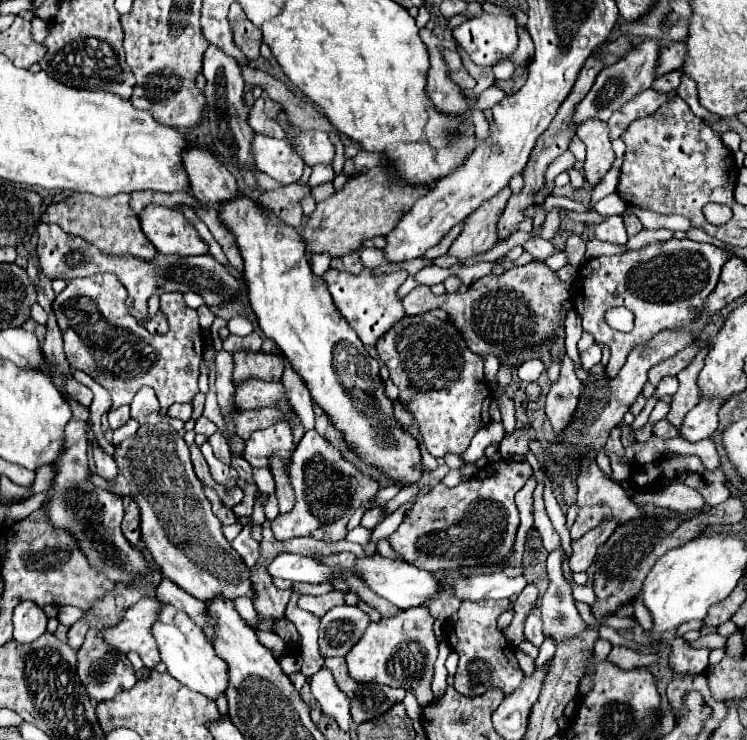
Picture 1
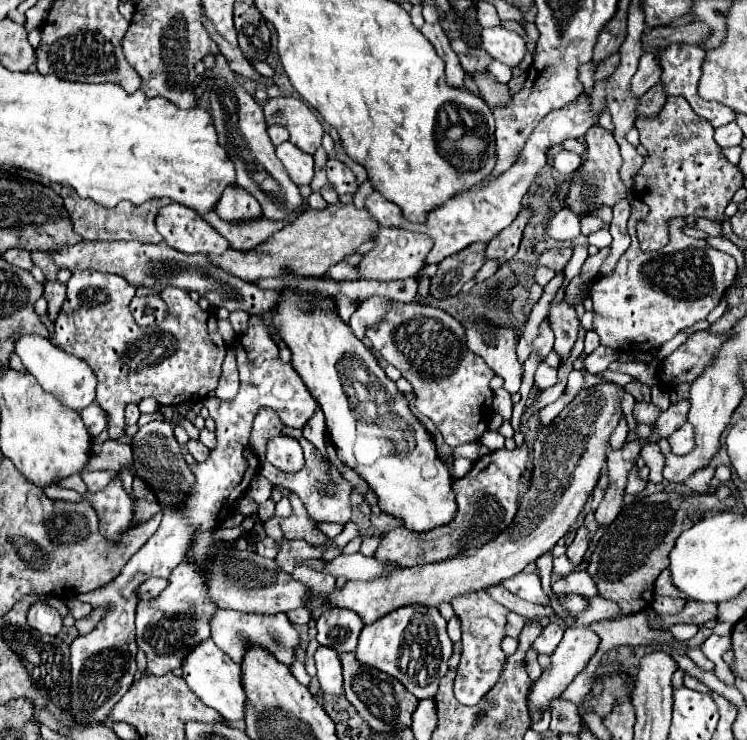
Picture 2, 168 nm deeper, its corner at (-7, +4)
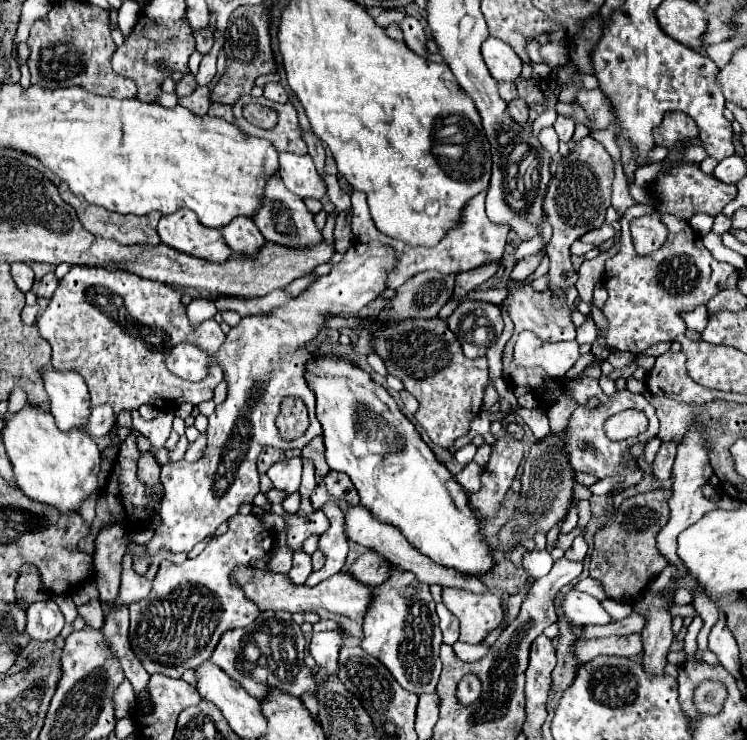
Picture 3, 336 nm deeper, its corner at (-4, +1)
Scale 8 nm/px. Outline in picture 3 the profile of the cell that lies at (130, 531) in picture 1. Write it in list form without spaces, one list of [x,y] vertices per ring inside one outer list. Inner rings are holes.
[[[150,451],[140,453],[140,459],[138,459],[138,479],[144,481],[148,487],[152,487],[156,493],[162,493],[160,465],[154,461],[154,455]]]

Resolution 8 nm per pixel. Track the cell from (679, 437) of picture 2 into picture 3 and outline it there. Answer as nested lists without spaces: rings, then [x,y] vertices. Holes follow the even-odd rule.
[[[662,443],[662,447],[656,453],[656,459],[652,463],[652,475],[658,481],[670,479],[672,473],[672,465],[674,465],[674,457],[676,457],[676,443]]]

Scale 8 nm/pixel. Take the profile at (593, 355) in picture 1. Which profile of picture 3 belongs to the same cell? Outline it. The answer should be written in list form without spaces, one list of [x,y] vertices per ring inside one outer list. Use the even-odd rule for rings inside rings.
[[[586,317],[586,321],[578,327],[578,337],[576,337],[576,341],[578,341],[578,343],[594,343],[596,335],[598,335],[596,323],[594,323],[590,317]]]

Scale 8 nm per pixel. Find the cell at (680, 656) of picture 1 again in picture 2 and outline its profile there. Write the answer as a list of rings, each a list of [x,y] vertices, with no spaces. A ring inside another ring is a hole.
[[[711,634],[709,636],[709,640],[705,640],[703,644],[701,644],[701,650],[703,650],[703,654],[709,658],[709,660],[713,660],[713,662],[723,662],[721,660],[721,656],[723,656],[723,652],[725,650],[729,650],[731,648],[731,638],[727,636],[717,636],[717,634]]]

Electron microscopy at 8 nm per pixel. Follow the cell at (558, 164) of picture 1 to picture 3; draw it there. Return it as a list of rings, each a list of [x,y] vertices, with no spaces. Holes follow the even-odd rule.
[[[558,115],[558,119],[554,121],[554,129],[556,129],[560,141],[568,143],[572,139],[572,135],[574,135],[574,121],[570,121],[570,117]]]

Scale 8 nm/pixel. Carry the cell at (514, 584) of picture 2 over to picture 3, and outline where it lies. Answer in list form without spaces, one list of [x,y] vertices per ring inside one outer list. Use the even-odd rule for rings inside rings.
[[[576,589],[564,597],[562,609],[574,625],[608,625],[612,621],[598,599]]]

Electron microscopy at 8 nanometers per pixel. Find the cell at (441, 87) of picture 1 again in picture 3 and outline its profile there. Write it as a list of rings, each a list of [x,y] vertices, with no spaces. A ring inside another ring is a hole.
[[[406,15],[398,25],[402,29],[404,43],[408,45],[408,49],[412,49],[414,53],[426,57],[426,35],[424,35],[424,29],[422,29],[420,21],[416,17]]]

